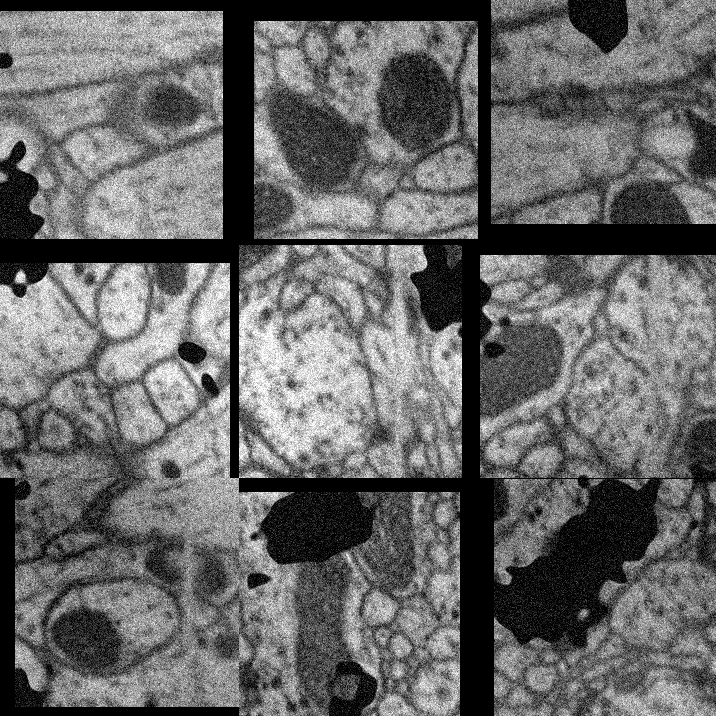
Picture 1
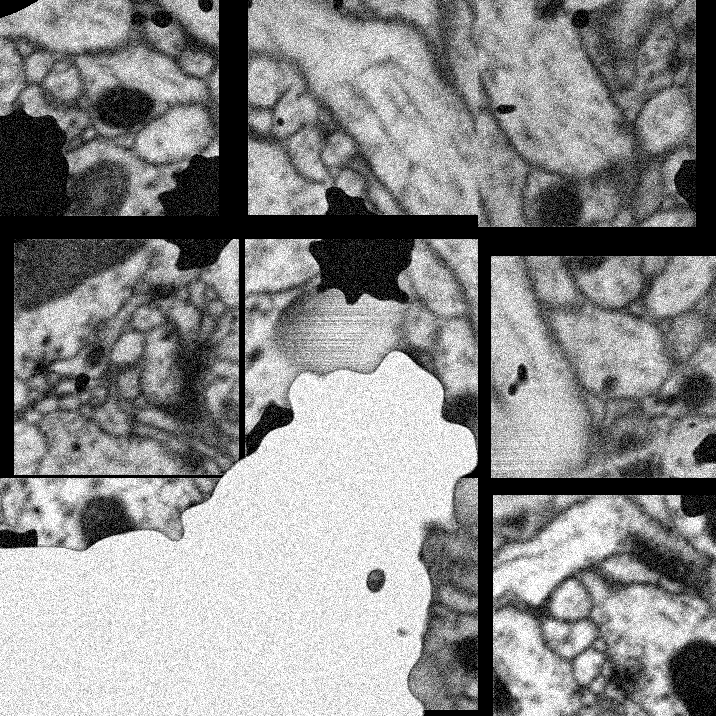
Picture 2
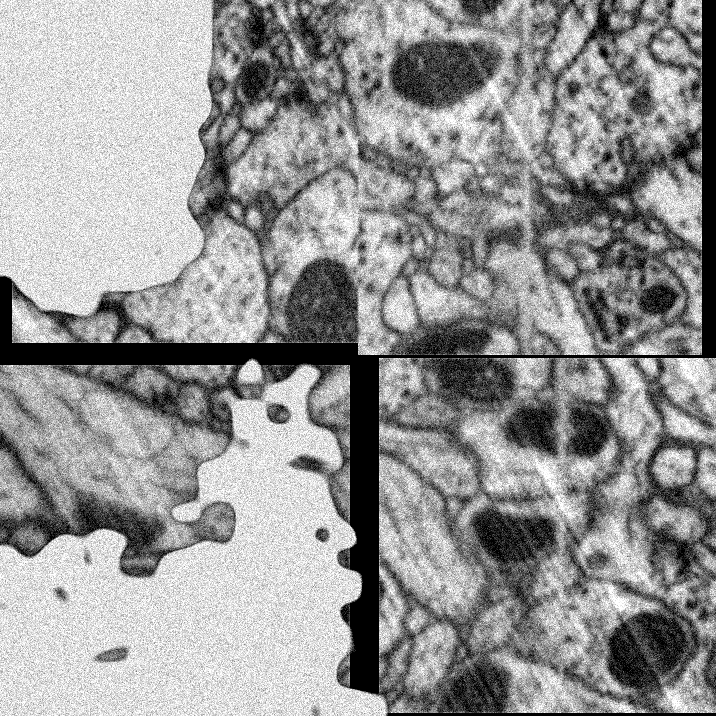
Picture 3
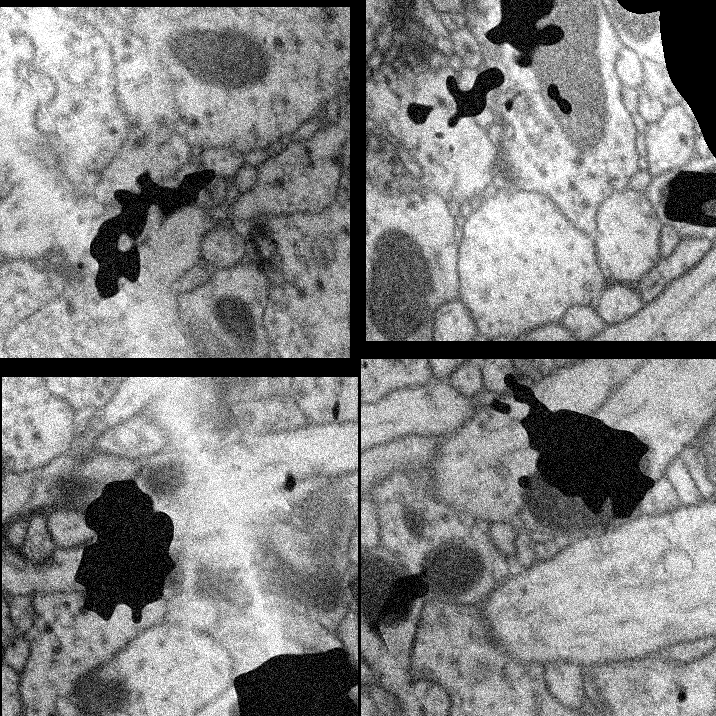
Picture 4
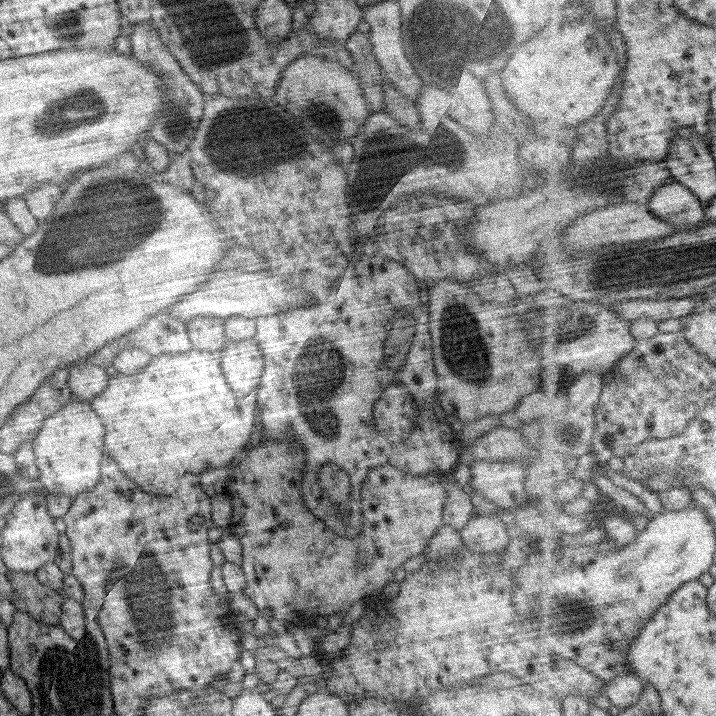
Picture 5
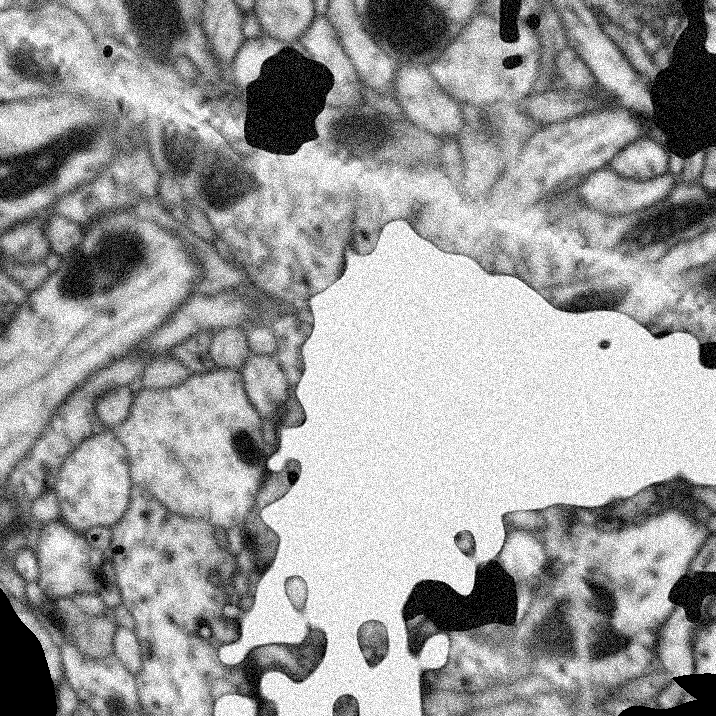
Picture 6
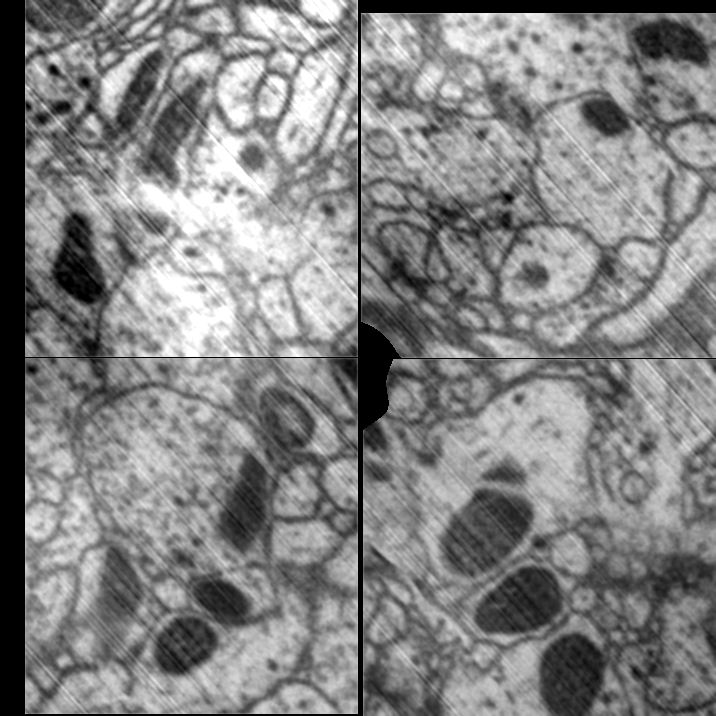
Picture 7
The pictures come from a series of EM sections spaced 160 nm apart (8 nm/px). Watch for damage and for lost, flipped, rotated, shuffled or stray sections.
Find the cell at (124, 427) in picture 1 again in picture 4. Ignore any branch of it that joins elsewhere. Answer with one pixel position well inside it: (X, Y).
(585, 324)

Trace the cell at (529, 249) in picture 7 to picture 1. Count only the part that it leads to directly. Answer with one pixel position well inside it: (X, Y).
(124, 305)

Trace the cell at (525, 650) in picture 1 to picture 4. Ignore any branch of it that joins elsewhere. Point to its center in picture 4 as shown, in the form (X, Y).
(224, 162)

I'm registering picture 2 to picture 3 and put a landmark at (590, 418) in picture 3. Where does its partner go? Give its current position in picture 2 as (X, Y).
(505, 537)

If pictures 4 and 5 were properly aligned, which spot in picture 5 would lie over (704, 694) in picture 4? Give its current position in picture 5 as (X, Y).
(0, 6)

